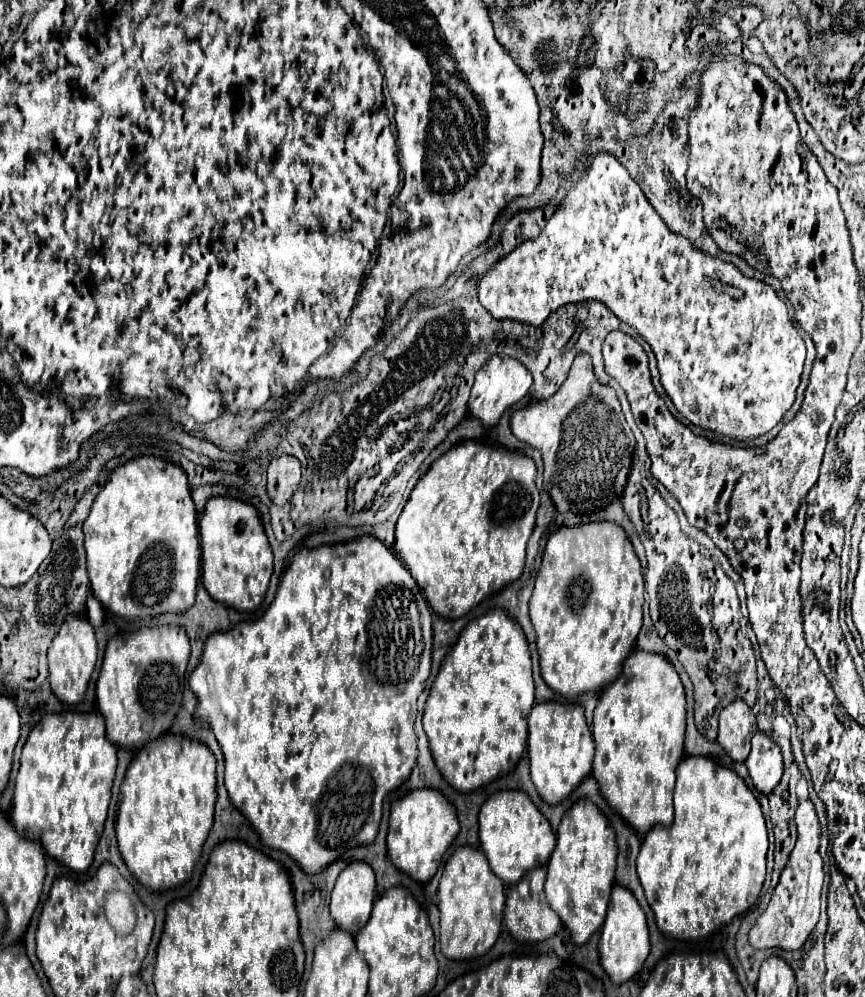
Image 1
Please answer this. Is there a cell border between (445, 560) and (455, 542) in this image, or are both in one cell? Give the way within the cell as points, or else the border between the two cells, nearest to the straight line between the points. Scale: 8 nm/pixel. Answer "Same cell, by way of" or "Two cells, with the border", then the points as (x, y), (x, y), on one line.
Same cell, by way of (444, 560), (439, 552)

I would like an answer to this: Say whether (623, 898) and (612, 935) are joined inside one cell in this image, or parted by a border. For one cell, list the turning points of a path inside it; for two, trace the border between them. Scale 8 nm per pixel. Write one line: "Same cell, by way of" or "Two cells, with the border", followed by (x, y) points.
Same cell, by way of (618, 933)

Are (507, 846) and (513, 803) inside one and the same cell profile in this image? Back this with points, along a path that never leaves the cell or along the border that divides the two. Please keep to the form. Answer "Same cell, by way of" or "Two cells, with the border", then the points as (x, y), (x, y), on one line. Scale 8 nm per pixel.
Same cell, by way of (520, 827), (521, 810)

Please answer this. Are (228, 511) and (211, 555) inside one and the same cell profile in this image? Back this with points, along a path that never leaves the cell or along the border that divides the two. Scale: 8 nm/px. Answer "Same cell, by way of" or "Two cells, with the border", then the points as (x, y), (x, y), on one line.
Same cell, by way of (215, 531)

